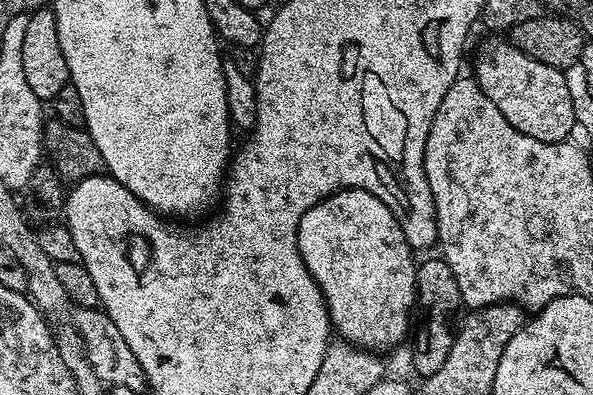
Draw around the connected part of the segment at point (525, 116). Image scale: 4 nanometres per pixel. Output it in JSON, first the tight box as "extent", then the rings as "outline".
{"extent":[471,41,575,143],"outline":[[[485,41],[477,49],[477,62],[471,70],[472,76],[479,83],[479,87],[503,111],[503,119],[515,127],[515,131],[523,131],[523,135],[531,135],[531,139],[539,139],[543,143],[555,143],[556,141],[570,140],[569,132],[575,129],[575,107],[571,103],[571,91],[567,91],[567,79],[562,70],[555,67],[547,67],[547,63],[539,63],[539,59],[531,59],[519,47],[515,47],[512,41]]]}

